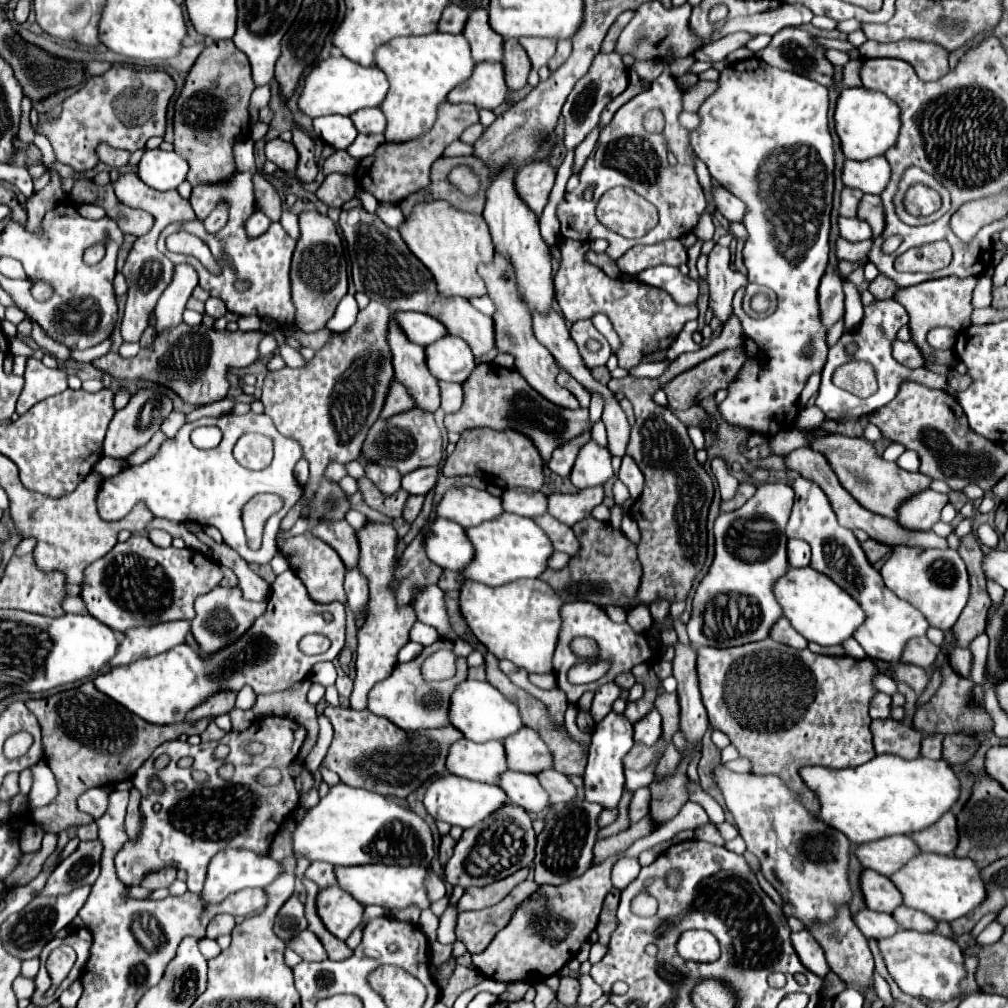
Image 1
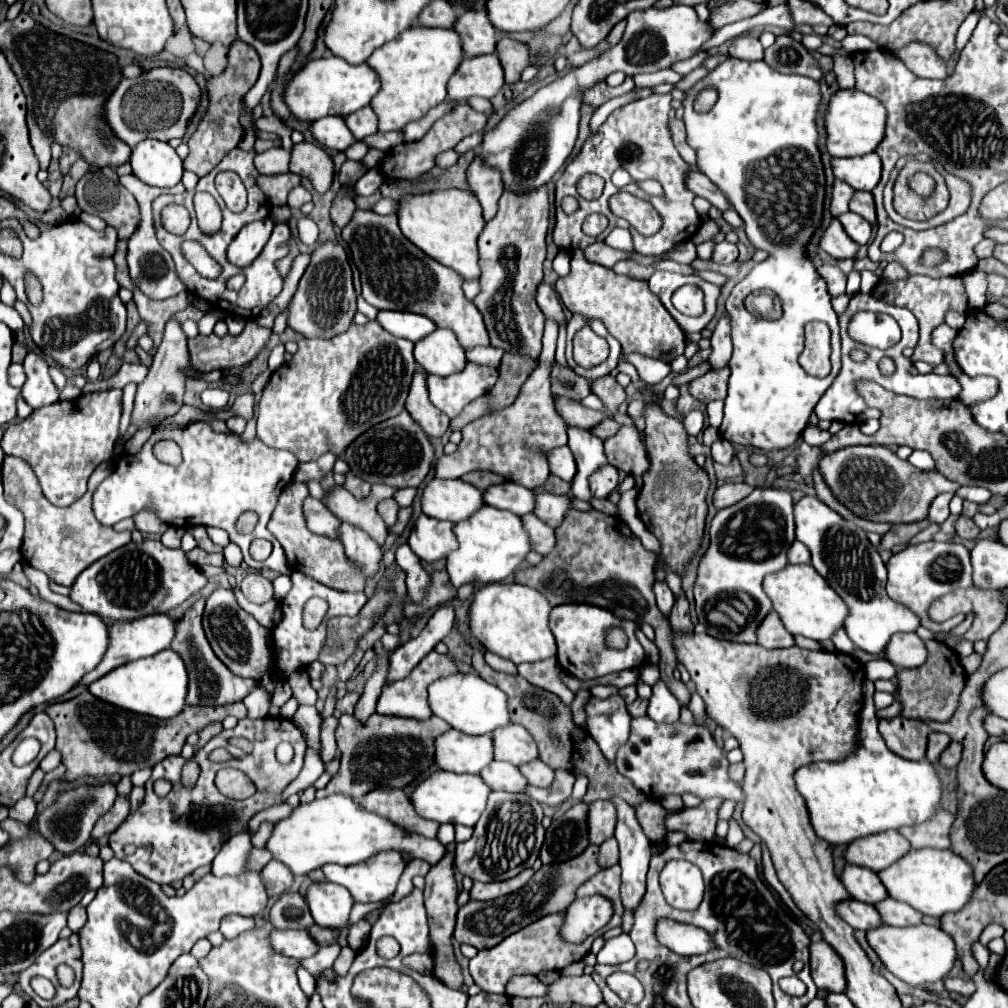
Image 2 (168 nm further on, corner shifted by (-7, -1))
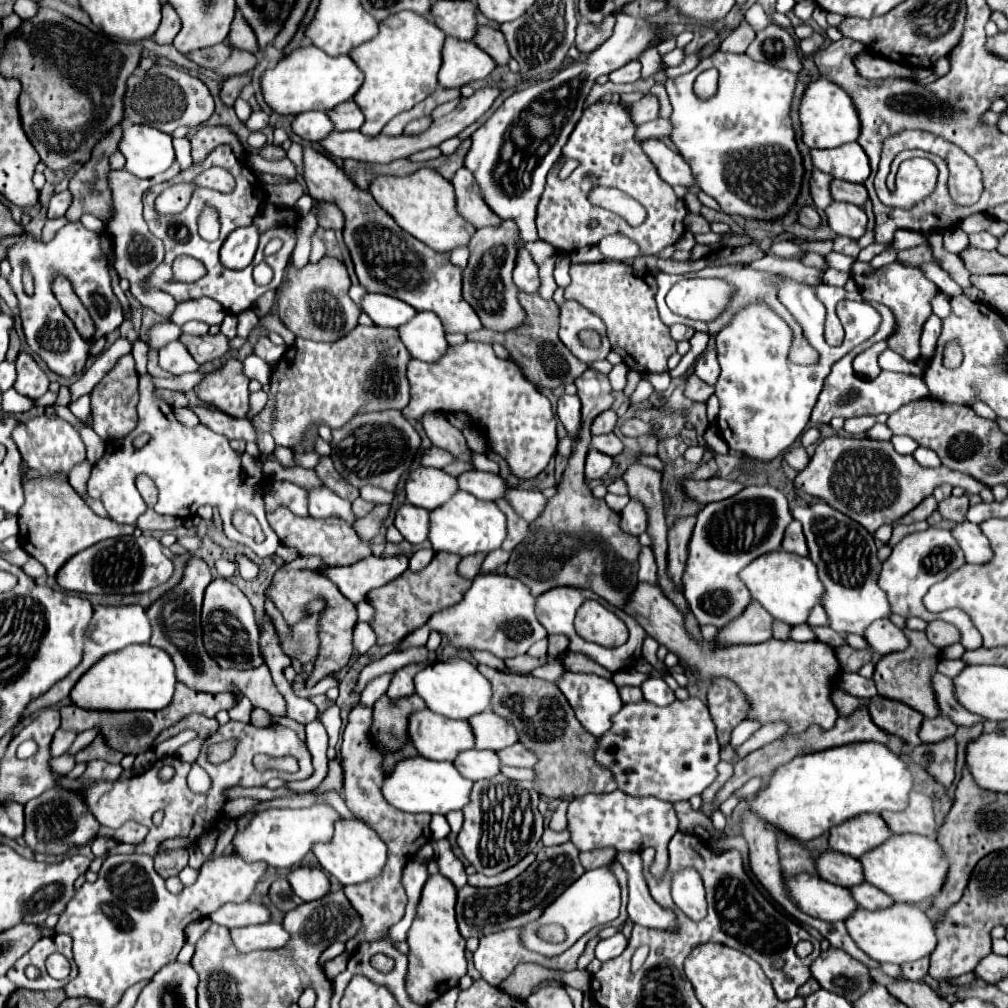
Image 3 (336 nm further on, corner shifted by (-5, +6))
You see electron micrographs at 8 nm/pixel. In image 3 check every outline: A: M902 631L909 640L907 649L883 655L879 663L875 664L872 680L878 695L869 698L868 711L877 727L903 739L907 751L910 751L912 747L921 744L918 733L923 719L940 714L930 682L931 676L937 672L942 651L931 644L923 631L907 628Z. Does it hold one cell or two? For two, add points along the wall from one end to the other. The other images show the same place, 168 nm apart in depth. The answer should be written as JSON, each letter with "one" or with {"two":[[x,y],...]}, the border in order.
{"A":{"two":[[878,695],[906,703],[924,717]]}}

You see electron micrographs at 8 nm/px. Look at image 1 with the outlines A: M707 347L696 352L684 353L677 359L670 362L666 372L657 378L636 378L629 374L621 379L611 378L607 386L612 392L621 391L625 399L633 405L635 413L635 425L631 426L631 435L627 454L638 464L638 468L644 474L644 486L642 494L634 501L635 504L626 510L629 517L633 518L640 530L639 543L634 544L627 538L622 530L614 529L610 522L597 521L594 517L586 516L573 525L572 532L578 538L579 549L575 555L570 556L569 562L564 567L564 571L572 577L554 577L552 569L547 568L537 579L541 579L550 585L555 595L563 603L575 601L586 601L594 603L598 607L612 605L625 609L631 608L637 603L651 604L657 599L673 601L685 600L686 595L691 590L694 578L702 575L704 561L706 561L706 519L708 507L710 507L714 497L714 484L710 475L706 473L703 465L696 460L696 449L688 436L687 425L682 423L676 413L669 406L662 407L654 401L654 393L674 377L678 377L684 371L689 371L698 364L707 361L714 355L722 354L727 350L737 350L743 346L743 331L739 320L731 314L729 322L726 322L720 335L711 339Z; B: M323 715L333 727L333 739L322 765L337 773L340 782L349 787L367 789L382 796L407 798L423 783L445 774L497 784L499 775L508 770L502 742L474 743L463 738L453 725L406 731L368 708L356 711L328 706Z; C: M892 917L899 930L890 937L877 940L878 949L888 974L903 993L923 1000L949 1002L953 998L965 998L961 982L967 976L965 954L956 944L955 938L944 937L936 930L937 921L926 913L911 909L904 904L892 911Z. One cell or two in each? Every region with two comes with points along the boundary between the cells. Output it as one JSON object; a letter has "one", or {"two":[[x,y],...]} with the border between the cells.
{"A":{"two":[[637,544],[637,558],[642,568],[636,594],[638,602]]},"B":{"two":[[462,738],[456,740],[446,751],[445,768],[447,773]]},"C":{"two":[[899,930],[917,930],[935,931]]}}

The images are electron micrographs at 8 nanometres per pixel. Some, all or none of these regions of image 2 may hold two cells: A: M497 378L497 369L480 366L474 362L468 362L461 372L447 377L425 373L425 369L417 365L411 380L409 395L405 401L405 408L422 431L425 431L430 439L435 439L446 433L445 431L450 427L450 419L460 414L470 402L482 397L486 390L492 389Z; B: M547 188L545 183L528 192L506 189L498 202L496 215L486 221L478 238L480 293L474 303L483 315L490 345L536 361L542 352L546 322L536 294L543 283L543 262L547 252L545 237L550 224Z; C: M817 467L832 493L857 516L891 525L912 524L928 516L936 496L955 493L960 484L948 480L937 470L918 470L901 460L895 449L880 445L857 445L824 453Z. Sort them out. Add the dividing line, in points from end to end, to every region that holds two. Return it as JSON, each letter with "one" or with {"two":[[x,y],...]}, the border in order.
{"A":{"two":[[428,374],[425,381],[428,399],[449,419]]},"B":"one","C":"one"}

